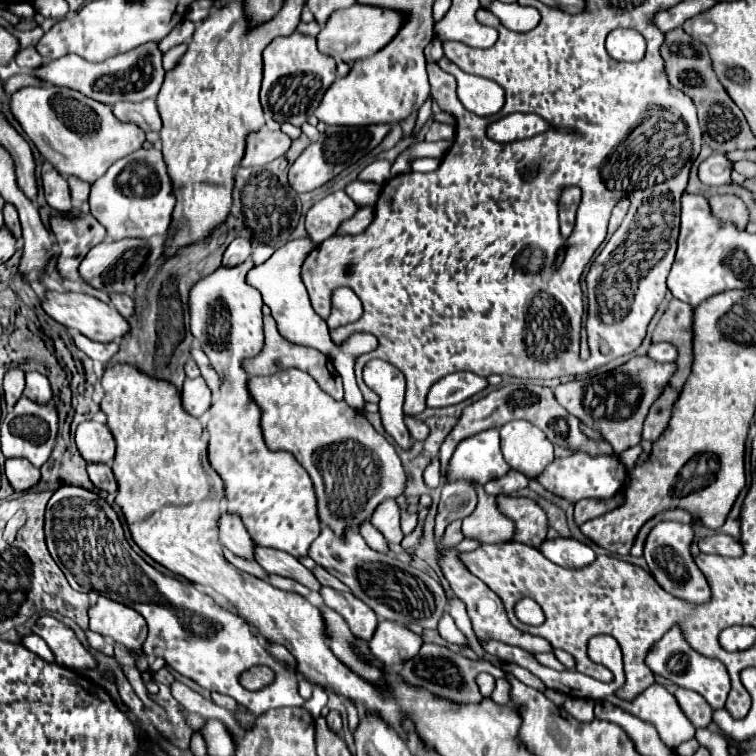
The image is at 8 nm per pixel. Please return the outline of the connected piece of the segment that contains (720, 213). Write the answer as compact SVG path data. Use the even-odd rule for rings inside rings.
M715 195L715 197L709 197L709 203L711 203L711 211L717 219L735 223L739 229L745 229L747 207L743 205L741 199L733 197L733 195Z

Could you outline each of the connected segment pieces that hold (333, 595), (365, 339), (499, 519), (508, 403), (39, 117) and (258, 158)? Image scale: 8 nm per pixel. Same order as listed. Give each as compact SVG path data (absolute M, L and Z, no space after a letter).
M321 587L319 593L323 597L325 607L337 611L345 619L345 623L349 625L355 639L359 639L359 641L371 639L371 635L377 627L377 617L361 599L357 599L351 593L339 593L331 587Z
M307 237L307 239L293 239L289 243L285 243L283 247L279 247L265 263L253 267L249 273L247 273L247 283L251 287L255 287L261 297L263 297L263 303L271 309L271 315L279 327L279 333L291 341L291 343L297 343L297 345L307 345L307 347L313 347L317 351L321 351L323 355L327 355L337 373L343 377L343 385L345 385L345 401L351 403L353 409L363 409L363 395L355 383L355 375L353 375L353 363L359 355L367 353L367 351L373 351L377 347L377 339L369 333L355 333L347 339L347 343L333 343L333 339L329 337L329 329L327 329L327 323L325 319L321 319L311 303L309 303L309 295L305 291L305 285L299 277L299 269L301 269L301 263L305 261L305 257L311 253L313 249L313 241Z
M479 487L477 493L479 507L467 519L463 519L463 535L469 539L477 539L479 543L509 541L513 535L513 523L499 515L495 497L487 495L483 487Z
M521 381L521 383L509 383L497 391L491 391L487 397L467 405L457 421L457 425L451 429L451 433L445 437L443 445L441 445L441 451L439 451L439 457L441 457L441 479L445 481L445 467L447 467L447 461L449 457L453 455L453 449L457 447L459 441L463 441L465 437L471 437L471 435L477 435L481 431L487 431L487 429L499 429L503 427L505 423L509 421L515 421L515 419L523 419L523 421L529 421L533 423L535 427L539 427L547 439L553 443L553 445L561 445L561 447L571 447L573 451L583 451L587 455L617 455L613 451L613 447L607 443L607 441L593 441L589 439L581 427L579 427L579 419L575 419L573 415L569 415L553 397L553 391L549 387L543 387L543 385L535 385L531 381Z
M31 85L11 95L11 111L39 153L65 177L95 183L117 159L137 151L145 133L135 123L119 121L111 107L57 85Z
M259 129L247 135L247 151L241 159L241 167L261 167L281 157L291 145L291 139L283 131Z

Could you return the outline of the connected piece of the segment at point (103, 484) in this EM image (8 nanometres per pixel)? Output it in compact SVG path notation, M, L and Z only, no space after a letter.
M89 463L87 465L87 473L89 473L89 479L91 483L101 489L101 491L109 491L113 493L117 489L117 483L115 483L115 477L113 477L113 471L109 465L103 465L103 463Z

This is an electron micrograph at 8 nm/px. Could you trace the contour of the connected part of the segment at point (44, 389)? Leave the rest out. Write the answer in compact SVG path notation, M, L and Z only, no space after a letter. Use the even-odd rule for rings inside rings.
M37 371L27 373L23 395L35 403L49 403L51 401L51 385L49 385L47 377Z

